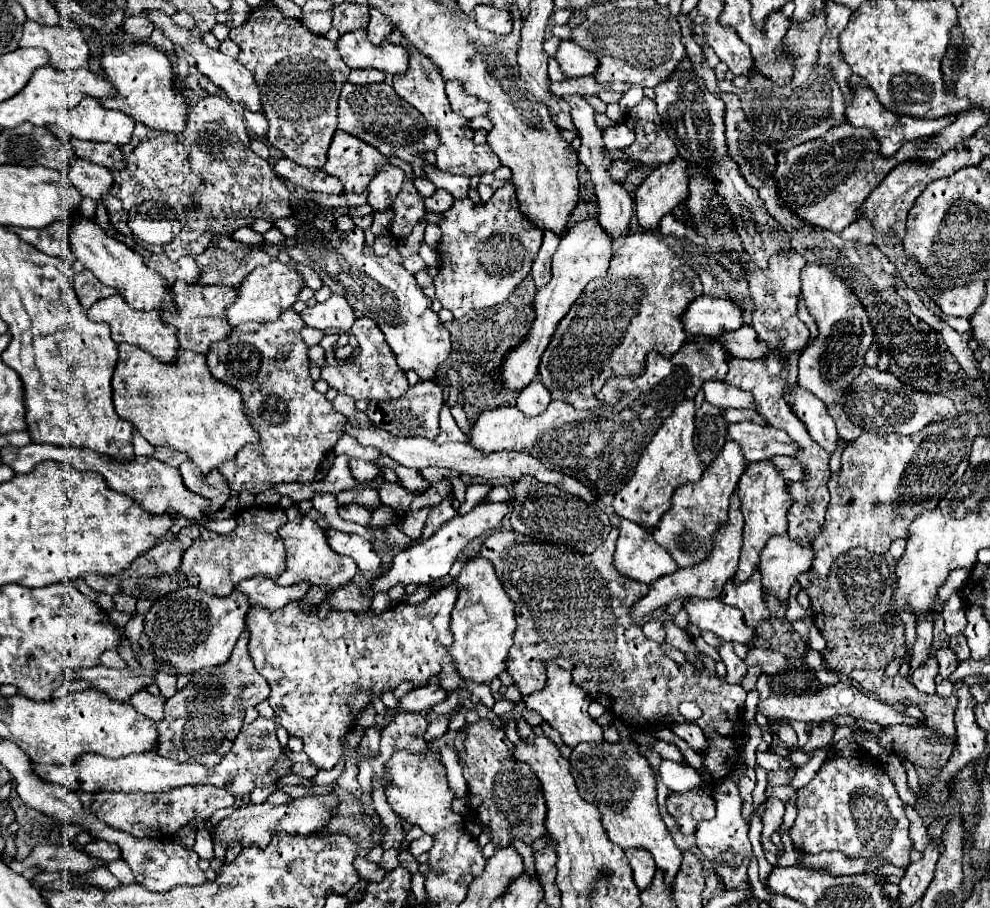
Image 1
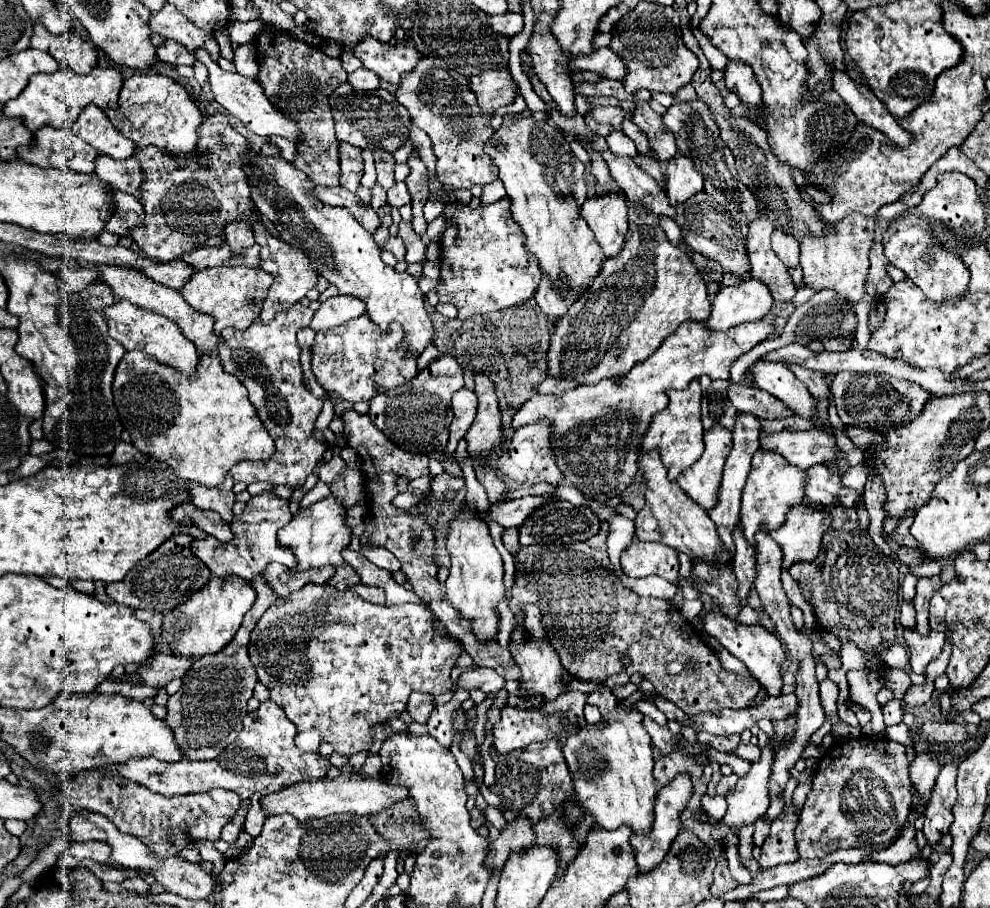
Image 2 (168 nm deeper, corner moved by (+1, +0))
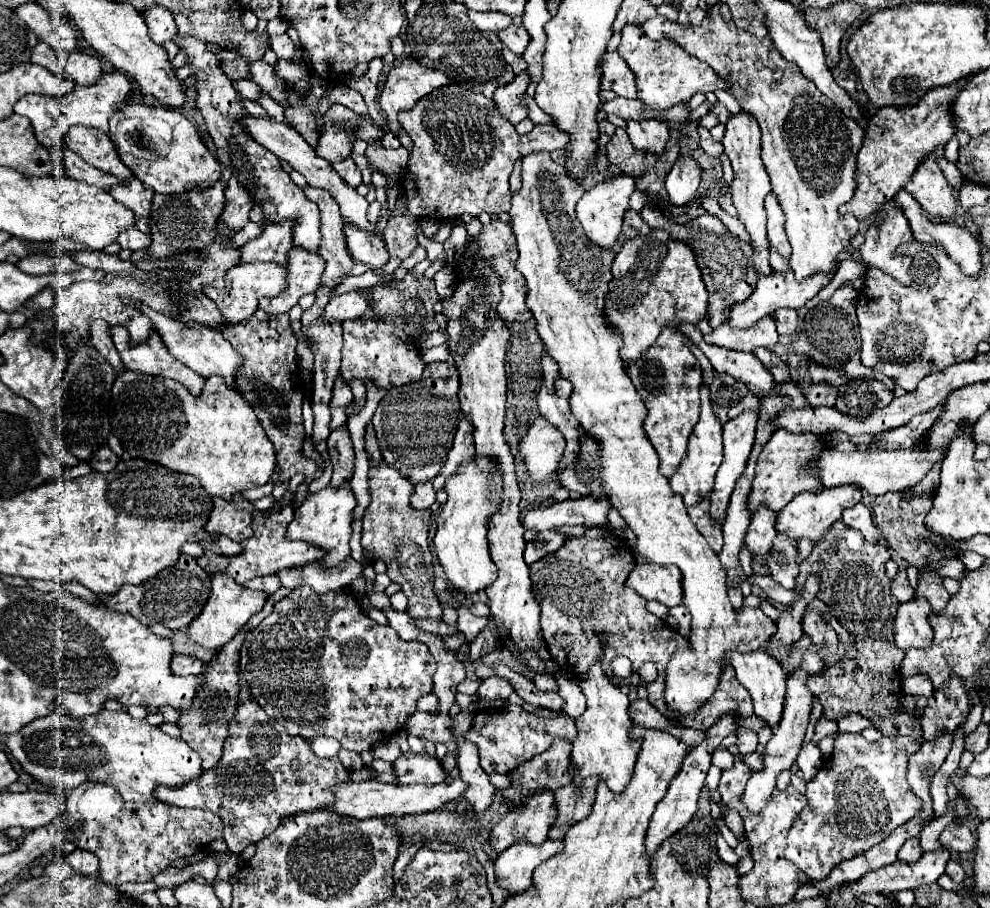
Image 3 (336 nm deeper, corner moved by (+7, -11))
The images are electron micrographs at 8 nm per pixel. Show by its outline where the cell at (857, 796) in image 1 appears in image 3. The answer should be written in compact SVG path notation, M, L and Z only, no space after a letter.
M835 732L833 736L835 750L831 758L825 760L819 774L807 782L807 806L797 816L787 836L785 858L799 866L801 872L805 872L811 880L823 880L839 862L855 854L863 854L865 850L883 842L897 826L901 826L901 822L907 822L913 818L913 814L917 814L917 810L921 810L921 802L909 794L905 770L909 758L919 750L923 740L909 736L883 736L877 742L867 742L861 734L845 732Z

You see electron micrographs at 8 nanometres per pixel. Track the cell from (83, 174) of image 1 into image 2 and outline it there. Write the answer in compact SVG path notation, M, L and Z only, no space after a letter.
M115 191L113 197L115 197L117 209L113 217L107 221L107 231L119 237L127 237L131 233L131 227L143 225L143 205L129 193Z

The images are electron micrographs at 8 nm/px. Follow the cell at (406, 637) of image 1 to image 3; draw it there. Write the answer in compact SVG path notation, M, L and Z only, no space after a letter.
M301 586L297 590L293 590L287 598L279 600L273 606L273 612L255 628L247 634L243 646L241 646L241 678L249 684L253 698L259 702L259 706L275 720L279 722L289 734L293 736L301 736L305 740L317 738L317 736L331 736L335 740L339 740L341 748L345 750L353 750L353 752L363 752L363 750L371 750L375 742L381 742L389 736L393 736L395 730L403 728L407 718L415 712L415 702L419 696L433 692L433 674L435 674L435 662L433 656L429 654L427 646L421 642L405 642L399 638L399 634L389 626L389 624L377 624L371 618L367 618L359 608L355 598L351 598L349 594L341 594L341 592L327 592L327 594L315 594L313 588L309 586Z

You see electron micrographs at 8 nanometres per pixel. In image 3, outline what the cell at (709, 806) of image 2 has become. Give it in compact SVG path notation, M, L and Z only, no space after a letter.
M719 842L719 844L717 844L717 850L719 850L721 860L725 860L725 862L729 862L729 864L733 864L733 866L739 862L739 856L733 852L733 848L731 848L727 842Z

